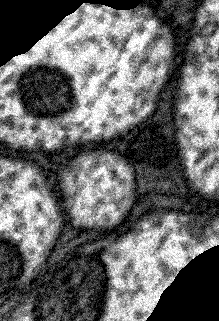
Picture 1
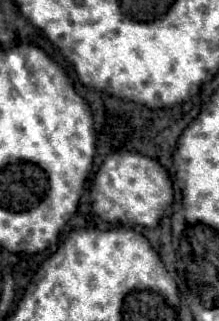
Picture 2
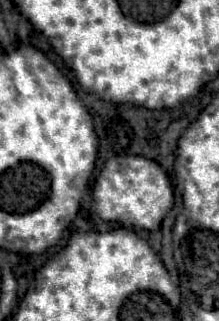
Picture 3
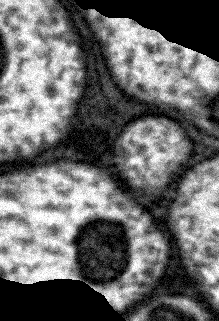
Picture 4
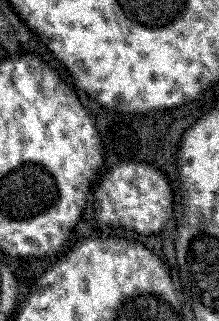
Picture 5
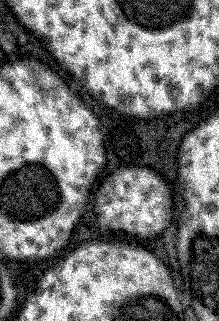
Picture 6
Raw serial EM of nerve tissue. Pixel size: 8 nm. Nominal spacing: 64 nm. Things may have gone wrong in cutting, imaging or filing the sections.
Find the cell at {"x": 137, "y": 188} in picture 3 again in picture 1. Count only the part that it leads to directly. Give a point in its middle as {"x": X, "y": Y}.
{"x": 97, "y": 188}

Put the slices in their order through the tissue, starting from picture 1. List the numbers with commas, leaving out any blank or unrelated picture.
1, 2, 3, 4, 5, 6

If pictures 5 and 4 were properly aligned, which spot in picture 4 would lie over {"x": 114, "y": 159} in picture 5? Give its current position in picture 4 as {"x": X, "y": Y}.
{"x": 110, "y": 156}

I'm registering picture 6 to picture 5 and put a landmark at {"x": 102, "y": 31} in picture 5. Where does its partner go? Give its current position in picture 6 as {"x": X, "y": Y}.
{"x": 103, "y": 31}

